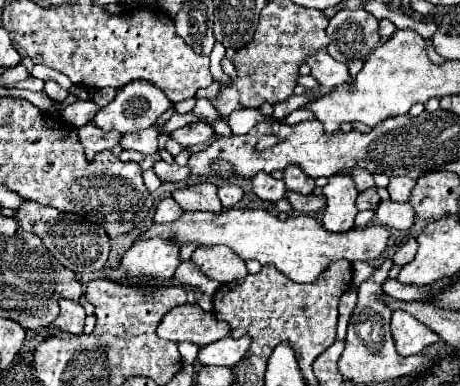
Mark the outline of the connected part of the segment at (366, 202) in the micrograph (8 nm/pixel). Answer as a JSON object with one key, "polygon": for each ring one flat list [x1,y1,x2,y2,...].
{"polygon":[[369,188,369,190,359,194,357,208,359,210,375,210,375,206,379,206,379,202,381,202,381,198,377,194,377,188]]}

